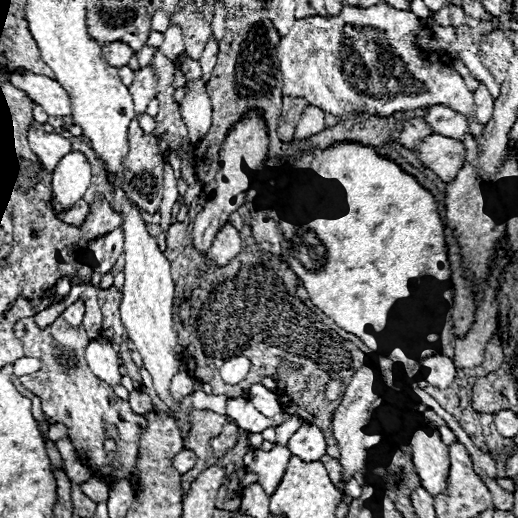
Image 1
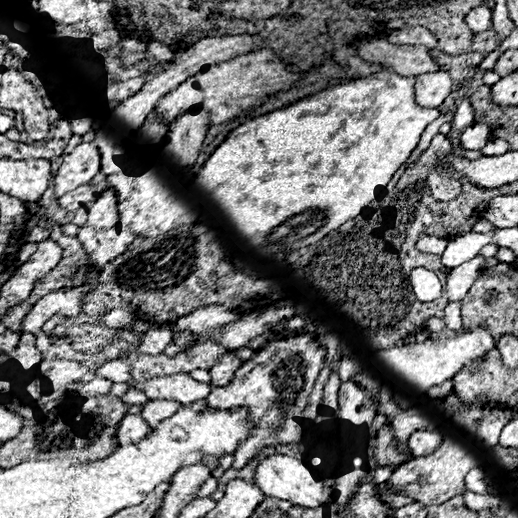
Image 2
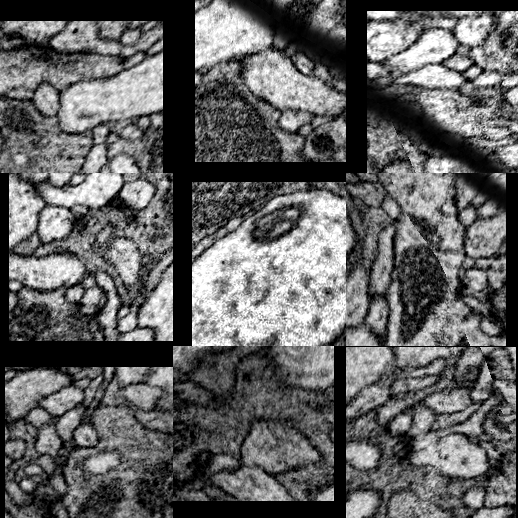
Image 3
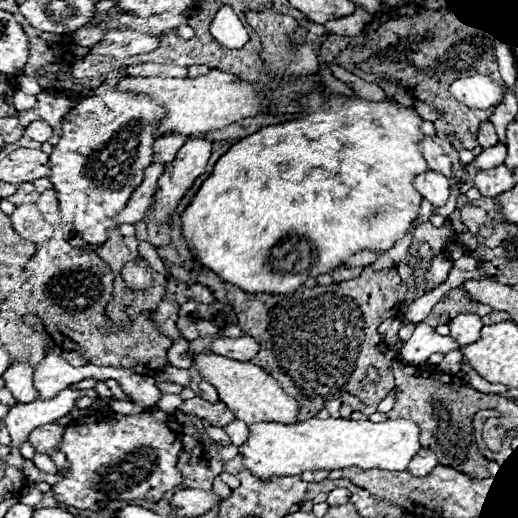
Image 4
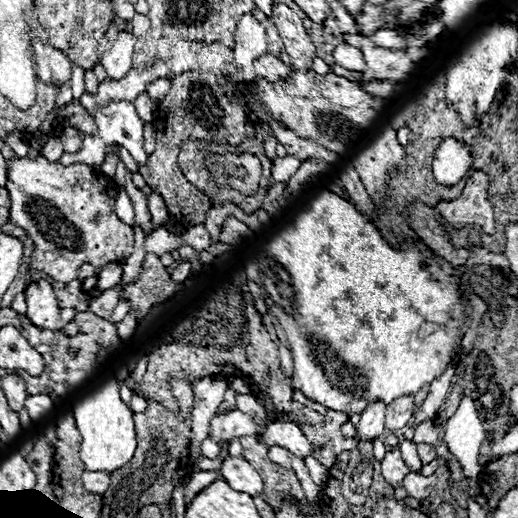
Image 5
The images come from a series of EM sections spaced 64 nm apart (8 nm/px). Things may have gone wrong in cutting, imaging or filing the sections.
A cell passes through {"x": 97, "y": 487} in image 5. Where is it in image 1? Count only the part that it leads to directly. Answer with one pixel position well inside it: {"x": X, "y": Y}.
{"x": 184, "y": 460}

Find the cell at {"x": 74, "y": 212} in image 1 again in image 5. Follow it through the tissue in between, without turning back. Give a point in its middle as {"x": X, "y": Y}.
{"x": 43, "y": 310}

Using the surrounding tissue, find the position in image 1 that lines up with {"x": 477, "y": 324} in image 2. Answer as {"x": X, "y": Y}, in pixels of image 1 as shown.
{"x": 198, "y": 426}

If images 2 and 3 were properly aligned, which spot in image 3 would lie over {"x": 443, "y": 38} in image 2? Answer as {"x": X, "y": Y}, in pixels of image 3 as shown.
{"x": 127, "y": 421}

